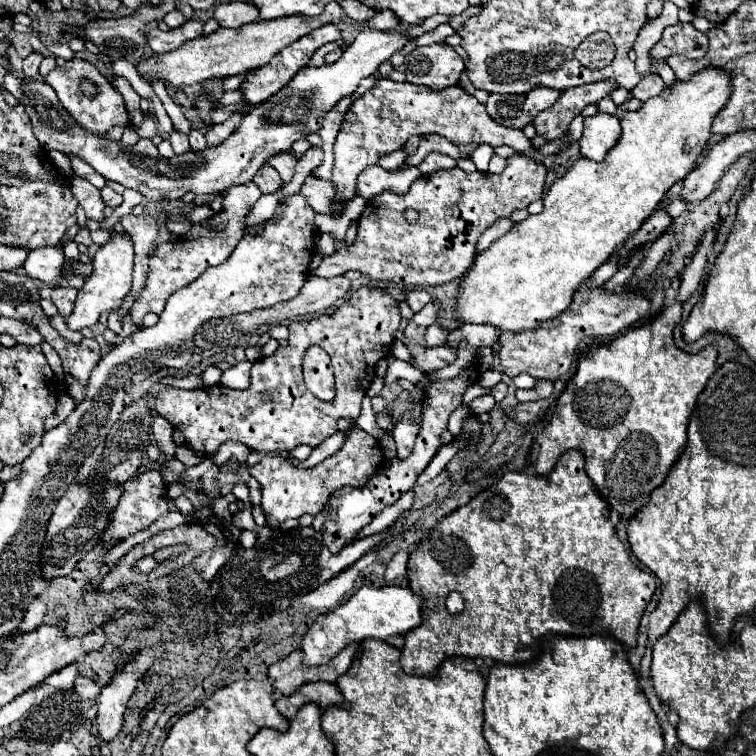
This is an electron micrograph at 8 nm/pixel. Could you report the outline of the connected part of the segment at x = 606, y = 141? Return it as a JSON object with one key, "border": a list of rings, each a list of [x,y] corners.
{"border":[[[597,112],[591,118],[585,118],[585,130],[579,140],[581,156],[601,162],[605,154],[615,146],[621,136],[621,124],[617,116]]]}

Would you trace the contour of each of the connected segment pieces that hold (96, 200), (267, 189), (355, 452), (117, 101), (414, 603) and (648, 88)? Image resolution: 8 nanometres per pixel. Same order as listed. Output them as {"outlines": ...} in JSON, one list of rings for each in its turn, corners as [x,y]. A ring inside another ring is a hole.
{"outlines":[[[[73,178],[71,188],[73,188],[73,196],[79,200],[83,210],[87,212],[87,218],[103,222],[105,220],[105,214],[103,214],[105,204],[99,196],[99,190],[85,178]]],[[[263,164],[263,166],[257,170],[253,182],[261,188],[263,194],[275,194],[275,192],[283,186],[277,170],[273,170],[269,164]]],[[[353,426],[347,430],[343,446],[309,470],[297,470],[295,466],[289,466],[289,462],[277,458],[277,456],[265,456],[257,466],[249,468],[249,474],[259,480],[261,492],[263,492],[263,510],[269,514],[269,524],[285,522],[287,518],[301,518],[303,514],[317,514],[325,508],[325,502],[329,498],[329,492],[335,492],[343,486],[361,488],[367,484],[367,480],[375,474],[375,470],[383,464],[383,450],[379,442],[363,432],[361,428]]],[[[69,60],[65,62],[63,66],[57,66],[53,72],[49,72],[45,76],[45,82],[57,92],[61,104],[67,108],[67,112],[81,124],[85,126],[87,130],[93,130],[95,134],[105,134],[107,130],[111,130],[113,126],[129,126],[131,124],[131,118],[125,110],[125,104],[123,104],[123,96],[107,82],[105,76],[99,74],[99,70],[85,62],[85,60]],[[87,78],[91,80],[95,86],[97,86],[97,96],[95,98],[89,98],[81,92],[81,80]]],[[[363,586],[359,592],[355,592],[345,604],[339,608],[321,614],[313,626],[307,630],[301,652],[305,666],[319,666],[327,664],[337,652],[341,652],[345,646],[353,642],[361,642],[365,638],[377,638],[387,640],[395,634],[405,634],[421,624],[421,598],[411,592],[411,588],[401,586]]],[[[649,74],[639,82],[639,86],[635,86],[631,90],[631,94],[633,94],[633,98],[645,102],[645,100],[657,96],[661,90],[663,90],[663,80],[657,74]]]]}

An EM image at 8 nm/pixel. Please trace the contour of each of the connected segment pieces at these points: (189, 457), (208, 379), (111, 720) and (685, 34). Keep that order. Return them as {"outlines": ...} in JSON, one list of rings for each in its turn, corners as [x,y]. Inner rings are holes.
{"outlines":[[[[179,444],[177,448],[175,448],[175,458],[177,460],[181,460],[185,466],[197,466],[197,464],[201,464],[201,460],[203,460],[203,456],[199,456],[195,450],[191,450],[187,444]]],[[[211,366],[211,368],[203,370],[203,374],[201,374],[203,386],[213,386],[213,384],[217,384],[217,382],[219,382],[219,378],[221,378],[221,370],[219,370],[219,368],[215,368],[215,366]]],[[[143,650],[139,652],[131,664],[127,664],[121,672],[117,672],[109,686],[105,686],[97,698],[97,732],[103,742],[111,742],[121,726],[123,726],[123,714],[125,706],[137,688],[137,680],[145,670],[155,662],[157,656],[161,656],[163,650]]],[[[675,24],[663,30],[661,40],[651,48],[657,58],[667,58],[671,54],[683,54],[687,58],[703,58],[707,52],[707,38],[703,32],[695,30],[691,24]]]]}

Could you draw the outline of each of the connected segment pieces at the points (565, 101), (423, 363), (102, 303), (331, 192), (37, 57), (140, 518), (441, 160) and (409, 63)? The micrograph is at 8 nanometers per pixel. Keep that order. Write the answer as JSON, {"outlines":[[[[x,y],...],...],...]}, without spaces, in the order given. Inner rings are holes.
{"outlines":[[[[595,82],[595,84],[585,84],[579,88],[565,90],[563,96],[549,110],[537,114],[537,118],[533,120],[535,132],[543,136],[547,142],[561,138],[567,132],[569,122],[577,114],[581,114],[585,106],[597,104],[603,96],[607,96],[615,88],[617,88],[615,82]]],[[[401,330],[395,334],[395,338],[401,340],[409,348],[409,352],[411,352],[411,356],[417,362],[417,368],[421,372],[433,372],[433,370],[445,368],[445,366],[449,366],[457,358],[457,350],[451,348],[451,346],[447,346],[447,344],[445,346],[433,346],[433,348],[421,346],[417,342],[407,340]]],[[[115,234],[113,240],[109,240],[105,246],[101,246],[93,258],[93,274],[85,280],[85,286],[79,290],[77,294],[77,300],[75,300],[75,306],[73,306],[73,312],[69,318],[65,318],[65,324],[79,332],[81,328],[87,328],[87,326],[93,326],[97,324],[99,316],[103,312],[111,312],[115,308],[121,306],[123,298],[129,294],[131,290],[131,272],[133,272],[133,242],[131,238],[125,234],[125,236],[119,236]]],[[[309,176],[305,184],[301,186],[301,194],[309,198],[309,204],[313,204],[315,212],[329,214],[337,202],[337,190],[332,182]]],[[[33,52],[29,54],[25,60],[23,60],[23,72],[25,72],[25,78],[37,78],[39,74],[39,62],[43,60],[41,54]]],[[[149,470],[149,472],[143,472],[135,478],[129,478],[125,484],[125,494],[117,506],[117,510],[113,512],[111,516],[111,522],[109,522],[109,528],[105,530],[103,534],[103,540],[109,542],[113,538],[127,538],[143,528],[147,528],[157,516],[161,514],[167,514],[169,512],[169,498],[167,498],[167,486],[163,482],[163,476],[155,470]]],[[[431,152],[427,154],[427,158],[419,164],[419,170],[421,174],[433,174],[437,170],[443,170],[443,168],[453,168],[455,166],[455,160],[447,154],[441,154],[441,152]]],[[[447,44],[421,46],[405,56],[407,82],[427,86],[431,90],[457,86],[463,70],[463,58]]]]}

